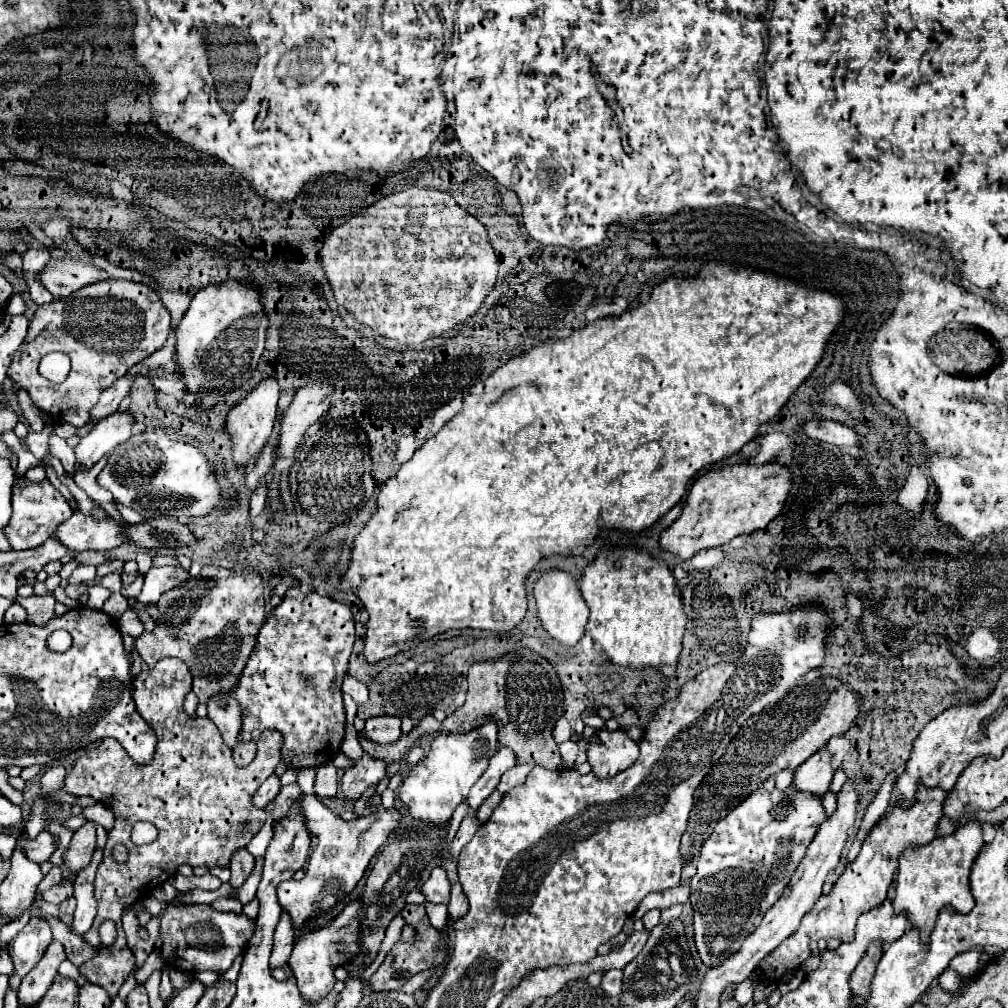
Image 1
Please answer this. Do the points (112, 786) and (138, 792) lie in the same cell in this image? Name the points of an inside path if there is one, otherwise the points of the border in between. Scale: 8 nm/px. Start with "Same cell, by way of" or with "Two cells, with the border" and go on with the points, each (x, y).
Same cell, by way of (125, 790)

